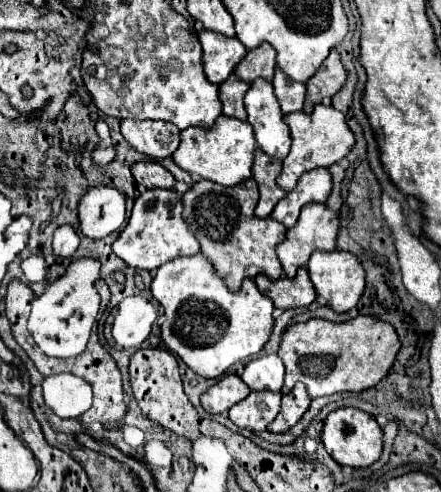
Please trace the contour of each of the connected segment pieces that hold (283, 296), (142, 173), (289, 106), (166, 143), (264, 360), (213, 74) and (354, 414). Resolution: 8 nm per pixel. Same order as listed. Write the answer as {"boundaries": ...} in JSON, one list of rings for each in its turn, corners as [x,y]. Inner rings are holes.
{"boundaries":[[[[299,268],[297,276],[293,280],[289,278],[279,278],[279,280],[269,280],[263,274],[255,278],[255,284],[261,294],[267,294],[267,298],[273,300],[275,308],[287,310],[287,308],[303,308],[309,306],[317,294],[313,290],[313,284],[309,280],[307,268]]],[[[151,160],[137,162],[133,166],[133,178],[137,180],[137,184],[145,188],[167,188],[169,190],[175,186],[175,178],[171,176],[171,172],[167,172],[161,164],[151,162]]],[[[275,68],[275,78],[273,78],[273,88],[275,96],[281,104],[283,114],[291,114],[303,108],[305,100],[305,84],[299,84],[291,80],[287,74],[283,74],[279,68]]],[[[123,120],[121,134],[123,138],[141,154],[163,160],[169,158],[179,146],[179,128],[167,122],[153,122],[153,120]]],[[[277,354],[251,360],[241,374],[243,382],[251,390],[273,390],[273,392],[281,390],[283,376],[285,376],[285,366]]],[[[203,30],[199,34],[199,42],[203,46],[205,74],[213,84],[221,84],[223,80],[227,80],[233,74],[235,66],[247,54],[247,48],[237,38],[215,34],[211,30]]],[[[337,408],[333,410],[323,426],[321,440],[325,450],[331,454],[331,458],[341,464],[341,466],[351,466],[351,468],[367,468],[373,462],[379,460],[383,440],[381,440],[381,428],[375,422],[373,416],[369,416],[363,410],[357,408]]]]}

